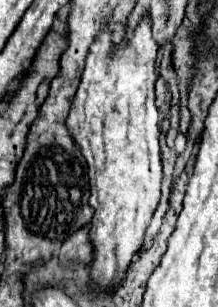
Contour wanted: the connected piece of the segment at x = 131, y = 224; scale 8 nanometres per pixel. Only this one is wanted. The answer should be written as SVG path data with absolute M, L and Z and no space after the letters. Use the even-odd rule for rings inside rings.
M144 16L136 28L132 40L124 48L116 48L110 42L110 30L104 26L100 38L92 44L86 58L86 68L82 74L80 88L72 102L68 130L88 162L90 176L90 206L94 208L90 240L94 244L94 262L92 262L92 284L100 290L106 290L110 284L118 284L132 256L142 248L144 232L150 224L150 218L160 200L160 182L162 182L162 162L160 162L160 130L162 136L168 130L168 102L160 106L160 112L154 104L154 82L156 82L156 58L158 46L150 32L150 18Z

